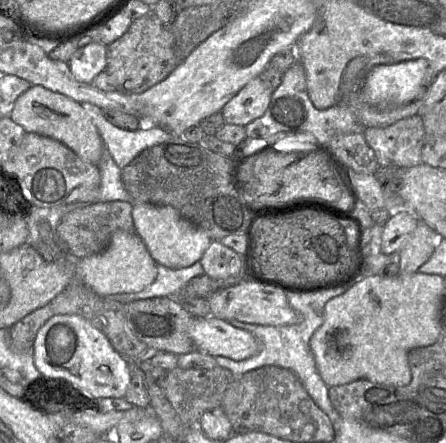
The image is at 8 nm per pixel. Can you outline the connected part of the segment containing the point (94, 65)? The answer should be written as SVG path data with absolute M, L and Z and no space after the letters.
M91 42L79 48L68 62L69 69L79 82L91 84L107 67L107 46Z

